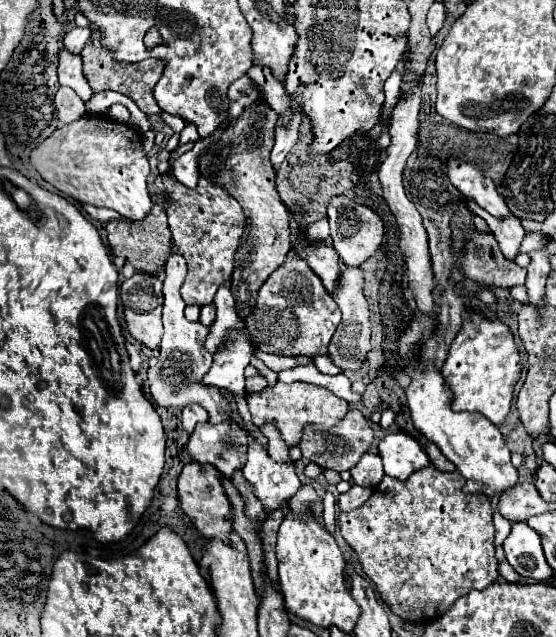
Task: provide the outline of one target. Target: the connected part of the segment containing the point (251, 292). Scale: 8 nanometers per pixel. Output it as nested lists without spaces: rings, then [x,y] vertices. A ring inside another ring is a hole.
[[[262,101],[252,105],[234,125],[230,125],[218,147],[200,159],[200,175],[226,189],[246,213],[246,231],[236,251],[236,269],[232,275],[232,295],[236,301],[236,311],[242,319],[256,305],[256,293],[262,283],[278,269],[278,265],[286,261],[292,247],[288,209],[276,191],[276,171],[270,163],[276,121],[278,113],[272,111],[268,103]]]

